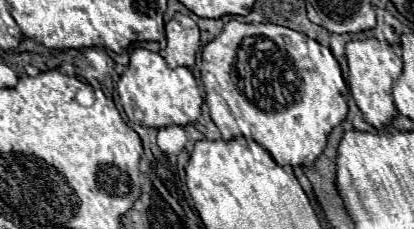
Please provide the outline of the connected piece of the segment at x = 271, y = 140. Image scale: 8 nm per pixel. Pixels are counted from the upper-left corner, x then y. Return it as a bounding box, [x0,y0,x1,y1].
[201,20,349,166]

